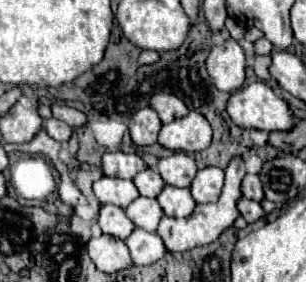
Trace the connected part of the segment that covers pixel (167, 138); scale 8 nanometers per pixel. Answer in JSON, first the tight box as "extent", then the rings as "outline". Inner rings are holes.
{"extent":[159,112,211,152],"outline":[[[189,112],[161,128],[159,144],[169,150],[201,152],[211,144],[211,126],[203,114]]]}

